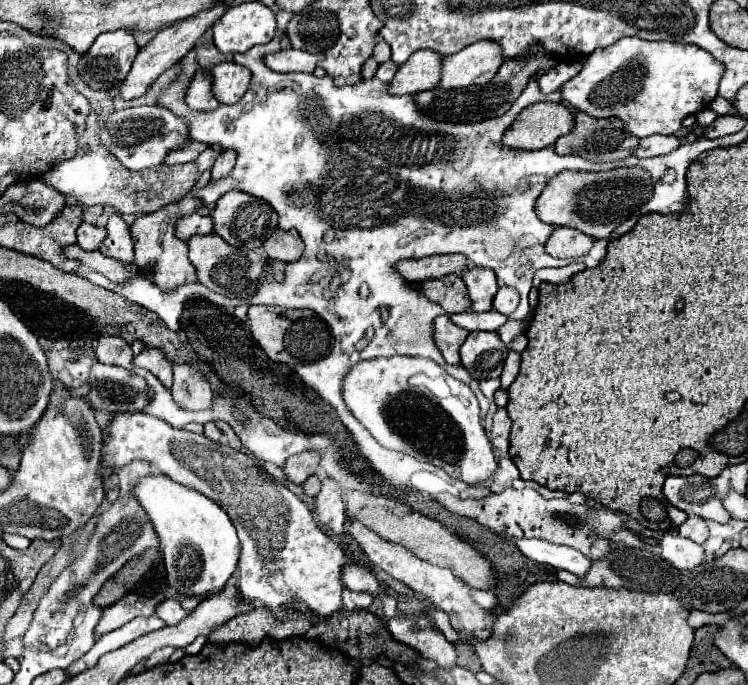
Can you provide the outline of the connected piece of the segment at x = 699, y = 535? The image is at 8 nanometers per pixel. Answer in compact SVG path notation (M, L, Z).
M692 516L688 518L680 528L678 528L678 534L684 536L684 538L690 538L692 542L696 544L704 544L706 538L708 538L708 528L706 528L706 522L698 516Z

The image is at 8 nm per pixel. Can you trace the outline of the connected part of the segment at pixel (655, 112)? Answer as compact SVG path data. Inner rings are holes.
M620 38L612 46L594 50L582 70L568 80L562 90L562 100L566 100L572 108L586 112L594 118L620 118L624 128L638 136L652 136L652 134L676 134L682 128L682 120L690 114L696 114L710 104L718 94L718 78L722 78L722 64L714 62L706 50L694 44L680 44L680 42L648 42L640 38Z

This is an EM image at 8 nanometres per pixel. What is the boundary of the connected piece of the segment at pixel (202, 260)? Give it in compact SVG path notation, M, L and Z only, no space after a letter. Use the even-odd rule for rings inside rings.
M196 234L194 238L188 240L188 248L190 248L190 262L198 270L198 280L204 286L208 286L212 292L230 298L242 298L242 294L250 296L256 290L258 278L262 274L262 266L266 264L266 258L256 254L256 250L242 250L242 248L228 246L216 234L206 234L206 236Z

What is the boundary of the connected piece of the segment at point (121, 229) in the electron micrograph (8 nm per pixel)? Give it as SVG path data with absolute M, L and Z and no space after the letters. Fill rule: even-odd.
M120 214L110 216L110 220L106 224L106 232L108 232L108 236L100 244L100 252L104 256L116 258L124 264L132 264L134 262L134 238L132 238L126 222L120 218Z

